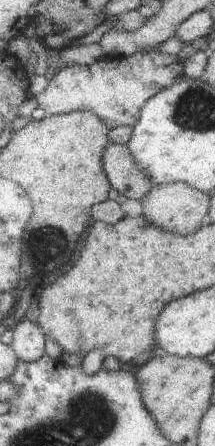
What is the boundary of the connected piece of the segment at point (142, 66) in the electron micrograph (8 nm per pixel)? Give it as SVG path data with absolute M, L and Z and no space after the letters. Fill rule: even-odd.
M134 53L119 58L105 58L91 65L65 65L48 82L44 92L35 97L46 116L75 112L95 113L105 121L107 129L135 127L143 107L151 97L171 87L184 75L184 63L179 57L163 53Z

